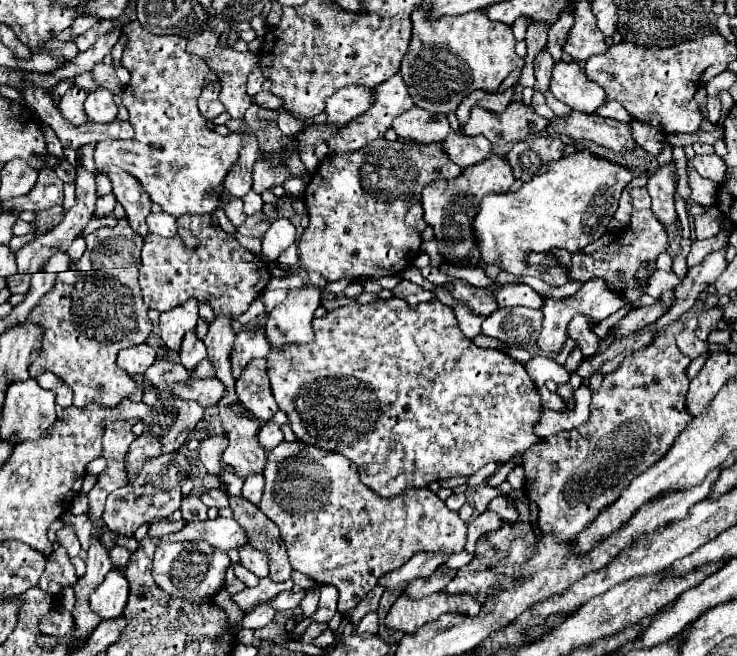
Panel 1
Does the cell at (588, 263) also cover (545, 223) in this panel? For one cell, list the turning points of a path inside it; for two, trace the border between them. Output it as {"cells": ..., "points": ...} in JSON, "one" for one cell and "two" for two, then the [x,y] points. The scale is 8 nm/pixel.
{"cells":"two","points":[[533,268],[527,263],[527,255],[529,253],[550,253],[553,249],[564,249],[570,251],[571,253],[580,251]]}

